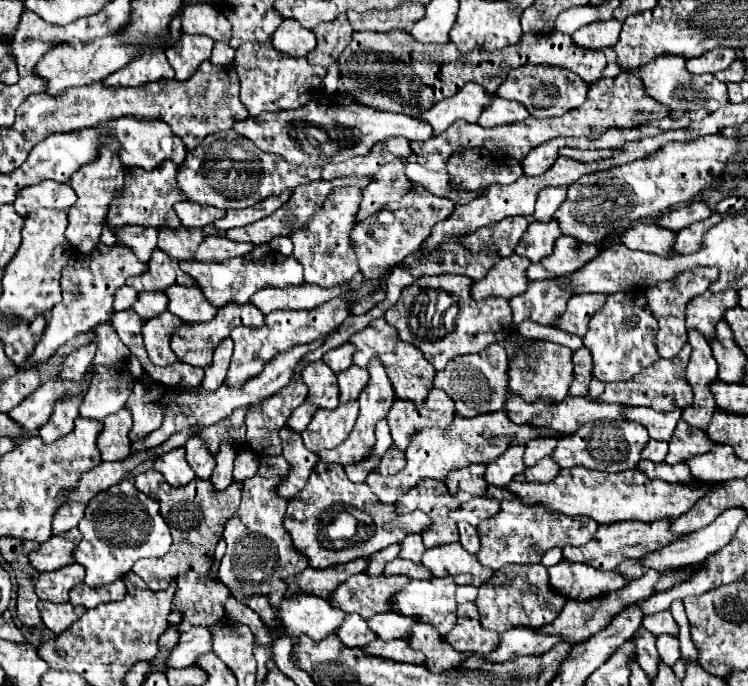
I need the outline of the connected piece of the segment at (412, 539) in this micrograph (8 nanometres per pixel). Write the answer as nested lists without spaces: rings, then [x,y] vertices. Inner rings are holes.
[[[408,535],[408,539],[404,539],[400,543],[400,559],[410,559],[414,563],[420,563],[420,557],[424,553],[424,545],[422,545],[422,539],[420,535]]]

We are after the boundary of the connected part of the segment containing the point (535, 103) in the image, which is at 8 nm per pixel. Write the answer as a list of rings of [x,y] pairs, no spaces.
[[[528,63],[518,69],[512,69],[512,73],[500,85],[496,95],[502,99],[512,99],[522,103],[528,109],[528,113],[536,119],[546,119],[546,117],[564,115],[566,111],[580,107],[586,99],[586,91],[588,91],[588,83],[580,79],[580,75],[572,73],[570,69]]]

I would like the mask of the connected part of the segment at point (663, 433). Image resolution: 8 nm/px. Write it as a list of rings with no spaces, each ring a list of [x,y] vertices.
[[[628,407],[624,411],[626,421],[640,423],[642,427],[648,429],[650,439],[656,441],[668,441],[672,437],[672,431],[676,429],[676,423],[680,419],[682,411],[670,411],[670,413],[658,413],[646,407]]]

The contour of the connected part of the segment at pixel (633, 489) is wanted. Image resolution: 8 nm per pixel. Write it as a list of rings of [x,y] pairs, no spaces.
[[[572,467],[562,469],[554,481],[550,483],[508,483],[508,491],[514,493],[518,499],[530,505],[544,507],[550,513],[564,513],[564,515],[584,515],[594,519],[596,523],[616,523],[624,519],[636,521],[656,521],[656,519],[678,519],[688,509],[692,509],[700,499],[704,499],[710,491],[722,483],[700,481],[694,485],[686,483],[668,483],[668,481],[650,481],[640,475],[640,471],[622,471],[622,473],[600,473],[586,467]]]

